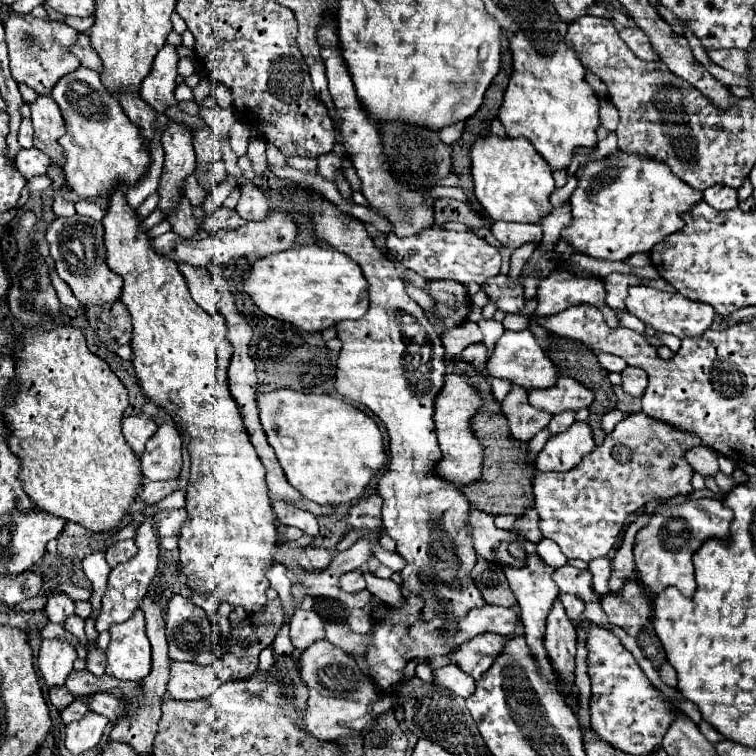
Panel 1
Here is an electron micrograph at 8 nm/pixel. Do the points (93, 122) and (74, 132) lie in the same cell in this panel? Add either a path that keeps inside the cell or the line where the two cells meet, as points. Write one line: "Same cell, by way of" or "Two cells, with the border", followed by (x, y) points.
Same cell, by way of (84, 133)

